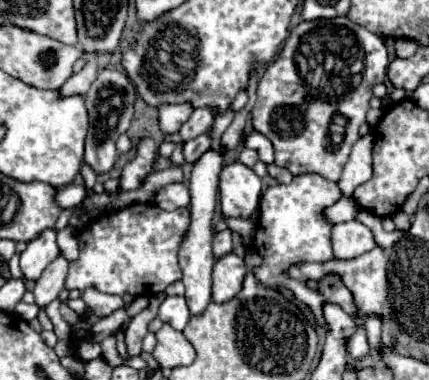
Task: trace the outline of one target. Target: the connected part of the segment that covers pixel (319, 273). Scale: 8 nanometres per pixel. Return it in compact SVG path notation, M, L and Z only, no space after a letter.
M374 247L372 251L368 251L368 253L364 253L356 259L350 259L350 261L332 259L332 261L324 261L324 263L304 263L304 265L298 265L298 267L292 265L286 273L288 273L288 277L298 279L298 281L300 279L320 279L320 277L326 277L326 275L338 275L342 279L342 283L352 291L360 317L366 319L370 315L380 317L388 302L389 282L386 279L386 263L388 261L389 258L384 255L384 251L380 247Z

